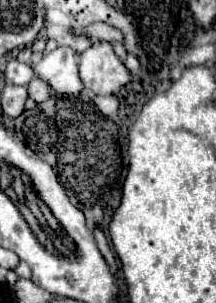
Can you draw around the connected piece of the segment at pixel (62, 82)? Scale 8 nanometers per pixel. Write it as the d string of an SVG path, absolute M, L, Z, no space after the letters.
M58 46L50 54L42 56L34 70L38 78L46 80L56 94L80 94L84 90L82 80L78 76L78 54L68 46Z

